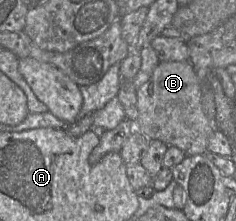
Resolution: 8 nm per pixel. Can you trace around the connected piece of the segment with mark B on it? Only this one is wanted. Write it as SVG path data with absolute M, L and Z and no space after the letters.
M160 61L151 78L137 88L138 118L135 129L151 140L160 140L167 146L181 149L186 156L205 154L214 125L208 119L201 104L202 84L190 61Z

